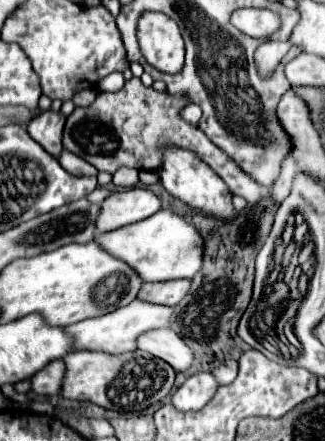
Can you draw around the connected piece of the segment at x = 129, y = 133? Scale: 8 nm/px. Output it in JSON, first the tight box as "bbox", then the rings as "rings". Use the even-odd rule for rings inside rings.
{"bbox":[63,77,269,205],"rings":[[[137,77],[125,83],[125,87],[117,93],[101,93],[97,99],[87,107],[77,107],[65,123],[63,133],[63,147],[77,157],[83,157],[89,161],[97,171],[115,173],[119,167],[135,167],[143,171],[157,171],[163,161],[165,147],[179,147],[193,151],[201,161],[205,161],[231,189],[233,195],[241,195],[247,199],[247,203],[255,205],[263,199],[267,199],[269,189],[259,185],[253,177],[249,177],[227,153],[223,153],[219,147],[215,147],[205,133],[185,123],[179,117],[179,109],[185,105],[185,99],[171,97],[165,91],[155,91],[151,87],[145,87]]]}

